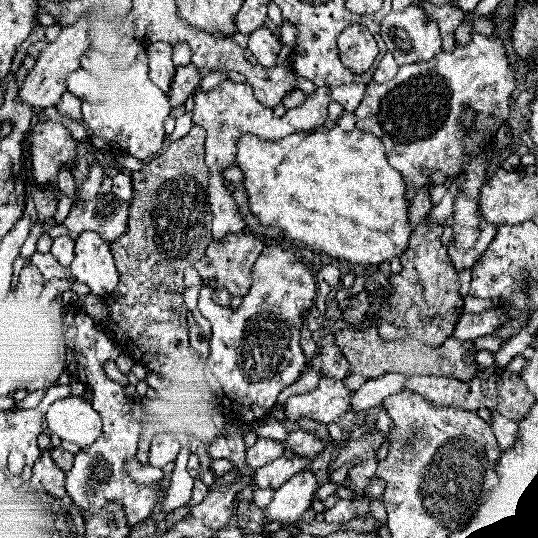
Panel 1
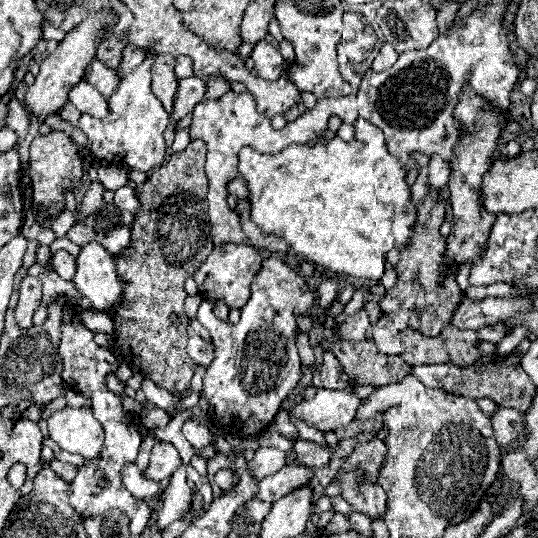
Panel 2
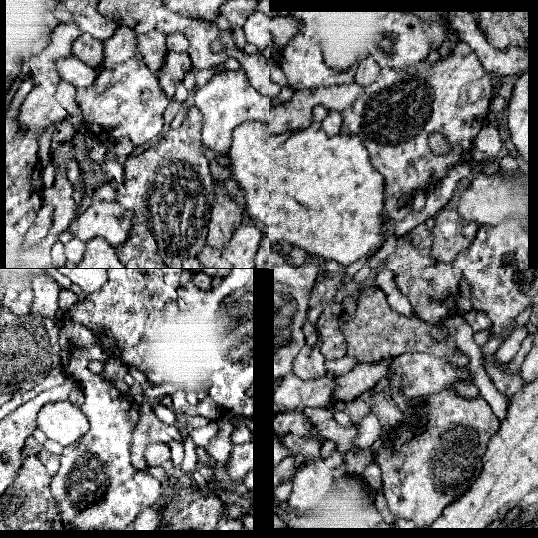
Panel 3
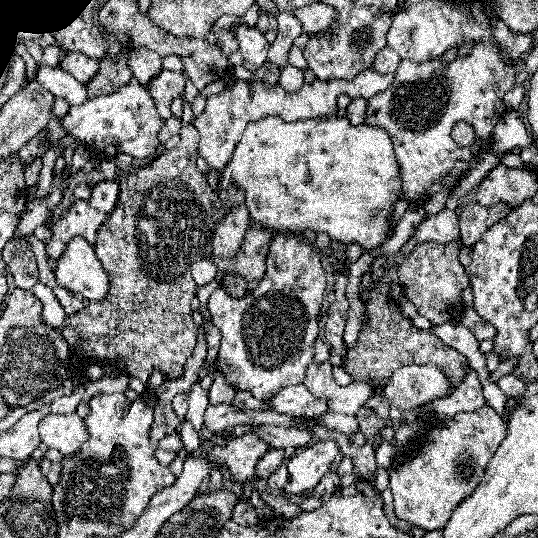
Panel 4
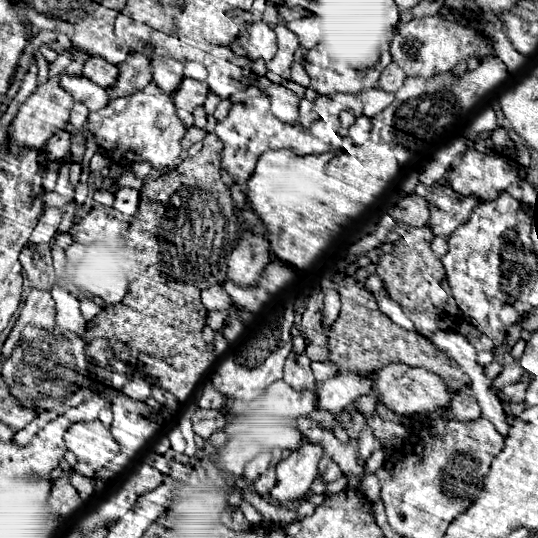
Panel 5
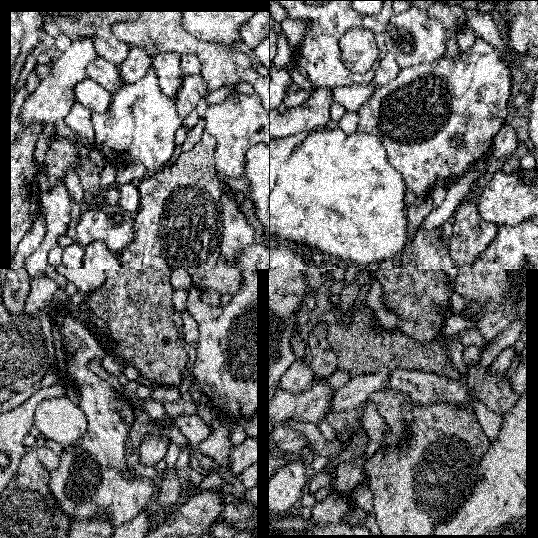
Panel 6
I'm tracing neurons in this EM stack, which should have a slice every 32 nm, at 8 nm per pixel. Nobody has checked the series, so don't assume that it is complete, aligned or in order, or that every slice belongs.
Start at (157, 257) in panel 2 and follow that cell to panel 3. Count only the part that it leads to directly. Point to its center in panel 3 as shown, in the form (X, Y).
(161, 219)

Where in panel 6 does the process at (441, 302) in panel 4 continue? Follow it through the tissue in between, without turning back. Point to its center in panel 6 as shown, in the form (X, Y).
(415, 287)

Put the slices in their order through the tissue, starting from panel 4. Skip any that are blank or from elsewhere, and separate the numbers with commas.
4, 5, 3, 6, 1, 2

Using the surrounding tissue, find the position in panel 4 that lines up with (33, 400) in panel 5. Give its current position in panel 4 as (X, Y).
(13, 394)

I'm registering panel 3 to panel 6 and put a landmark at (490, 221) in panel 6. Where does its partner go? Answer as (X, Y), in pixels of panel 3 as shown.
(471, 222)

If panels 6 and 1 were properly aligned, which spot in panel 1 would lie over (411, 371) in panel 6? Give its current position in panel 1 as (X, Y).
(423, 375)

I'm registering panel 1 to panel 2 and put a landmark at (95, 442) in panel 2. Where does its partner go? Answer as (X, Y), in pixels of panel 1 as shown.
(94, 430)

